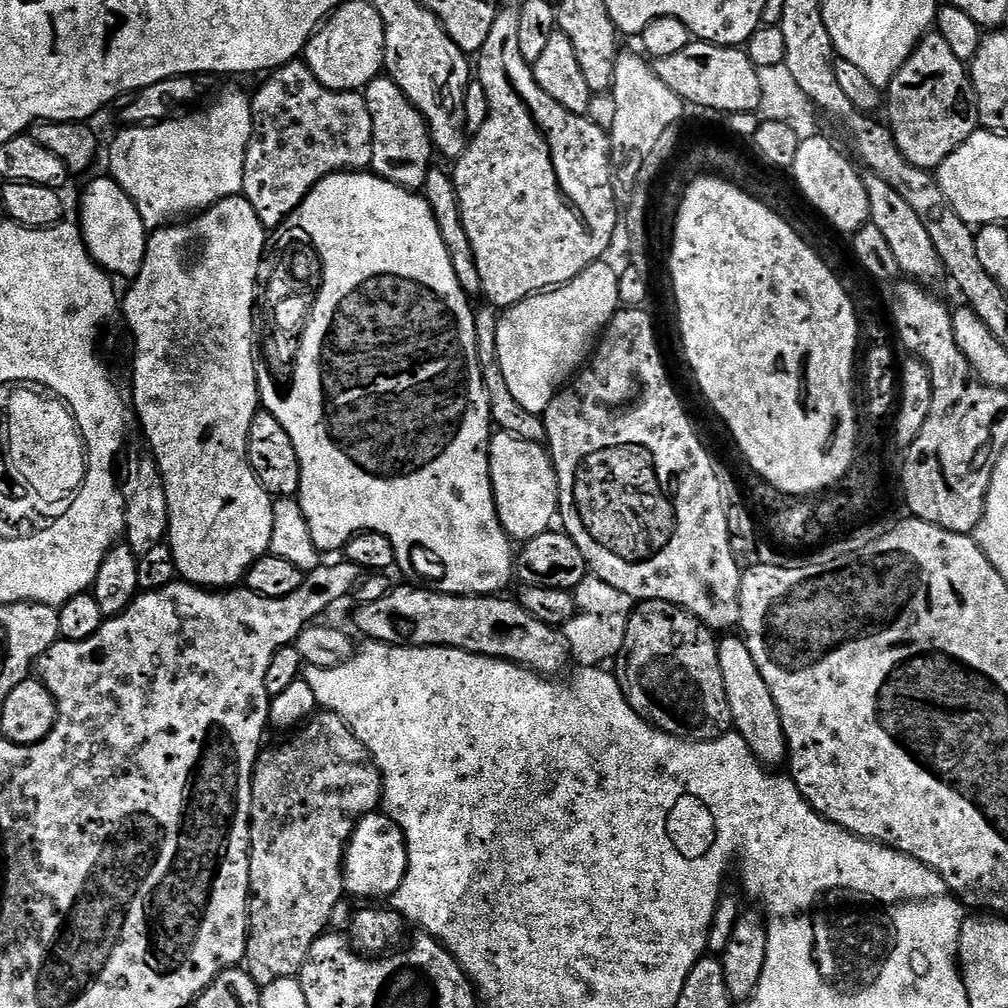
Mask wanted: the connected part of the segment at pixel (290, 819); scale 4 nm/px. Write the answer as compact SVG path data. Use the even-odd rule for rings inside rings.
M317 711L295 733L293 740L285 744L276 744L273 748L265 747L256 758L256 769L252 771L252 846L250 849L250 894L248 895L248 945L246 946L246 970L254 978L254 982L265 986L279 979L299 977L302 966L310 954L310 946L318 937L323 936L340 899L345 899L344 890L344 855L348 849L350 838L358 826L358 822L364 816L377 811L381 807L384 795L384 783L380 777L380 771L372 755L366 750L366 746L348 728L348 723L338 714L333 712Z

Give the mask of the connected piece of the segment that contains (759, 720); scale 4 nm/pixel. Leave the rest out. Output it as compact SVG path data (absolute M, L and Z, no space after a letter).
M736 634L725 635L728 637L719 641L718 650L722 682L726 682L726 702L730 702L732 727L744 739L746 746L750 746L761 764L783 765L788 759L788 743L782 730L782 718L778 714L778 702L774 702L774 694L770 694L770 686L766 686L766 678L762 678L758 662L754 662L754 654L750 654L747 643L739 635L732 635Z

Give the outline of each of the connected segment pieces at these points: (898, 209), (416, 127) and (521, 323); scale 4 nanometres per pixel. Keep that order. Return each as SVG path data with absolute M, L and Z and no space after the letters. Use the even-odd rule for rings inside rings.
M865 175L864 185L866 194L870 198L870 222L878 226L878 230L882 230L891 252L894 253L894 258L898 258L901 273L913 281L932 286L939 276L945 275L944 263L942 258L938 258L938 250L934 250L934 242L930 242L930 234L922 218L914 214L914 206L910 206L910 202L906 202L906 198L902 198L902 194L898 194L898 190L890 186L890 182L878 176Z
M386 74L372 80L367 88L363 89L362 95L368 104L372 123L374 154L371 171L403 188L423 189L429 167L433 163L432 156L434 157L432 135L424 115Z
M604 263L590 265L569 284L562 284L547 292L537 292L536 295L518 302L513 308L503 309L498 322L498 364L502 366L506 386L513 392L514 399L525 410L530 410L530 414L544 415L556 393L581 371L594 345L621 307L618 298L619 271Z

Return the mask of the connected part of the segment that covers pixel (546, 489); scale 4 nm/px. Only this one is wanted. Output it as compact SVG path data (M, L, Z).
M497 431L488 441L488 461L496 513L509 540L523 542L549 532L558 520L560 491L547 447L509 432Z

